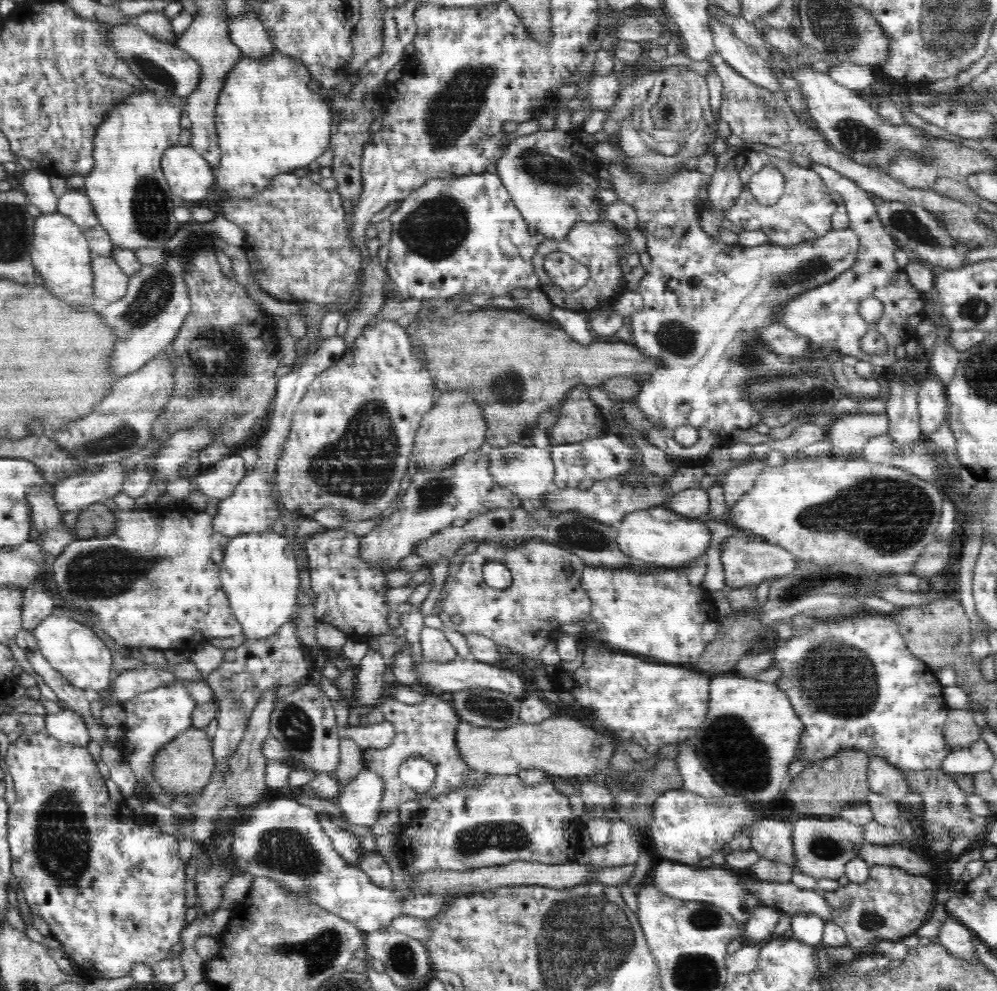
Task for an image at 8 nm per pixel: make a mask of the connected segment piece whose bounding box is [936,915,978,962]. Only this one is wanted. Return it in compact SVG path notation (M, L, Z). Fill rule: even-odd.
M947 916L945 923L939 928L936 940L956 958L966 962L976 962L978 955L972 937L974 934L955 918Z

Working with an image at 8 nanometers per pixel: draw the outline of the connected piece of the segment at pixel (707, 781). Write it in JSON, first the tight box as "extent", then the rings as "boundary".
{"extent":[675,744,727,798],"boundary":[[[680,744],[678,757],[675,759],[682,775],[682,788],[704,798],[724,798],[727,792],[720,787],[714,777],[700,763],[692,748]]]}

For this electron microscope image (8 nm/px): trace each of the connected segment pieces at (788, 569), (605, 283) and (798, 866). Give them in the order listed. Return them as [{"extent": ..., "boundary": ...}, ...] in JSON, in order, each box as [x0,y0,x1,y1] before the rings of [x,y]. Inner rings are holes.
[{"extent":[710,537,798,617],"boundary":[[[728,537],[721,542],[721,561],[724,573],[726,573],[726,590],[715,590],[710,592],[719,617],[727,617],[734,612],[728,597],[731,591],[742,586],[760,584],[766,579],[776,579],[788,576],[796,570],[798,558],[789,553],[785,548],[764,541],[762,538],[750,539],[748,537]]]},{"extent":[532,220,628,312],"boundary":[[[598,220],[593,223],[576,223],[570,228],[565,239],[562,240],[546,238],[539,244],[534,255],[534,262],[532,262],[534,275],[540,279],[539,290],[551,300],[554,306],[564,310],[574,310],[574,312],[591,312],[600,309],[602,306],[612,304],[624,292],[623,278],[625,275],[622,273],[621,264],[622,261],[626,262],[626,260],[620,260],[620,252],[626,242],[628,242],[628,238],[622,234],[622,230],[619,229],[618,231],[615,224],[605,220]],[[554,251],[565,252],[588,268],[590,279],[580,290],[564,292],[550,282],[548,274],[544,271],[544,258]]]},{"extent":[792,817,863,879],"boundary":[[[795,817],[792,820],[792,840],[795,854],[795,872],[814,877],[839,879],[845,874],[846,863],[858,857],[862,844],[863,826],[856,826],[843,818]]]}]

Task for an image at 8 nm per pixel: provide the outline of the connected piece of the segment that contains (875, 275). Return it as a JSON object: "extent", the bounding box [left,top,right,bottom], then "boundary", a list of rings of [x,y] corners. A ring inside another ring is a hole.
{"extent":[775,163,926,373],"boundary":[[[812,163],[810,168],[822,178],[827,189],[837,192],[844,199],[849,227],[859,238],[857,262],[832,282],[788,299],[779,308],[775,322],[789,328],[798,336],[805,336],[816,344],[840,352],[841,356],[854,356],[859,361],[872,363],[881,373],[887,372],[898,360],[895,348],[917,338],[918,325],[926,318],[924,292],[916,290],[910,284],[906,272],[898,267],[894,258],[898,245],[881,223],[872,194],[826,166]],[[868,297],[877,298],[884,305],[882,318],[875,322],[864,320],[857,309],[858,303]],[[868,330],[878,330],[884,336],[888,344],[887,352],[868,355],[862,350],[860,340]]]}

